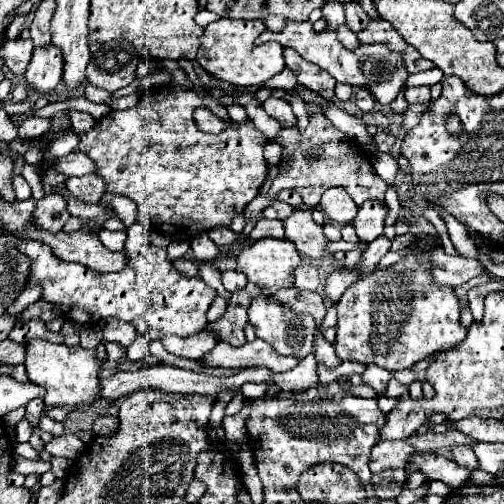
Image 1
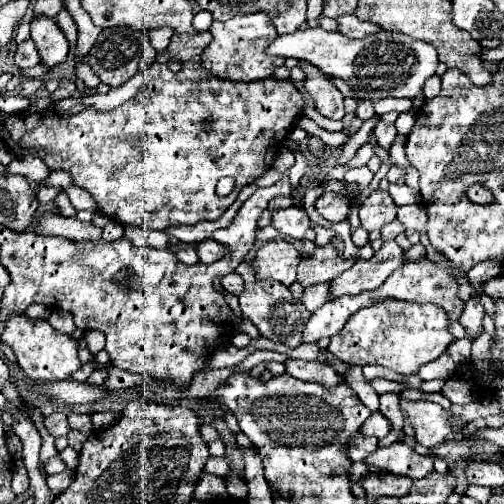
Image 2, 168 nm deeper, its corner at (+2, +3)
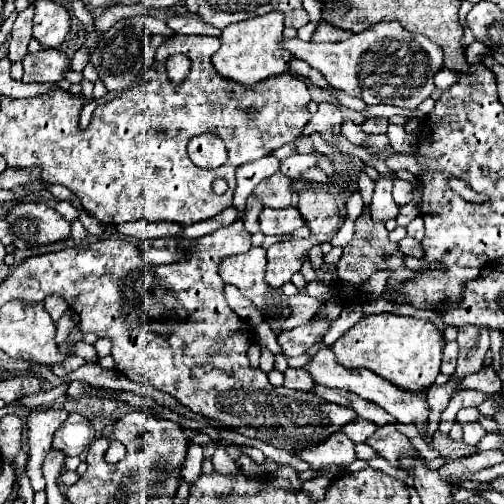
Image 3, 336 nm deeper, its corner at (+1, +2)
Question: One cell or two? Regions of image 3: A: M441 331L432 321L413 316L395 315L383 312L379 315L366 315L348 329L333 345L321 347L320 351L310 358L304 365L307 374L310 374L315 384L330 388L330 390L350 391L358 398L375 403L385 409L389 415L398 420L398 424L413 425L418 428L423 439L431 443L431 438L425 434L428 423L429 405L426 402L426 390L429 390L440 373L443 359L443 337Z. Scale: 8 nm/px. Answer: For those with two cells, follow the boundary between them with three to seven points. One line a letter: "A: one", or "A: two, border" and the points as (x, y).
A: two, border (331, 346), (330, 350), (335, 359), (342, 365), (362, 366), (404, 392), (424, 394)

